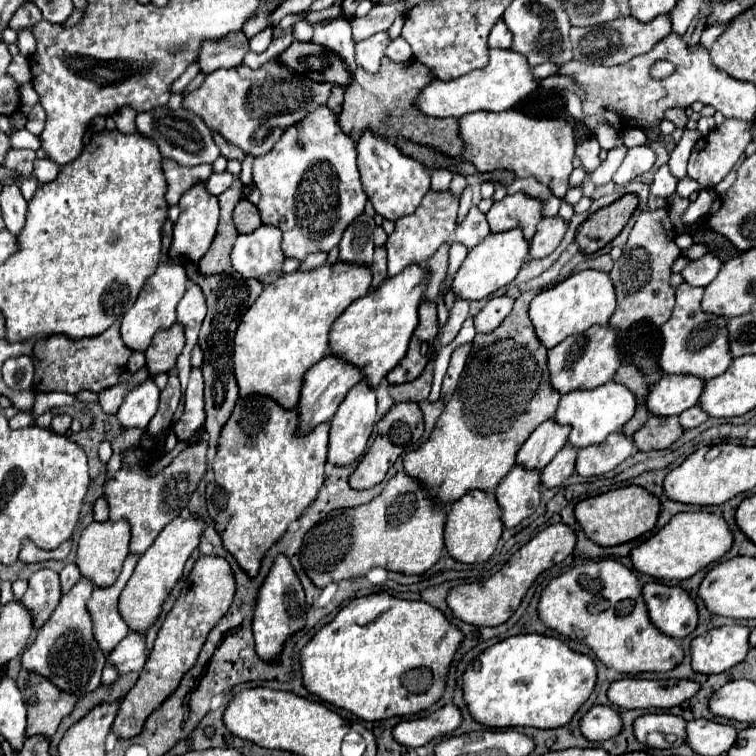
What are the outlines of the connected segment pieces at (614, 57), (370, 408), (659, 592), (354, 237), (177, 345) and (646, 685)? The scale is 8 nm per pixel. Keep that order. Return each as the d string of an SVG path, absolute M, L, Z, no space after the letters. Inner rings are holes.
M668 15L656 17L654 21L642 25L640 21L634 21L634 17L620 17L602 25L592 27L572 27L570 39L574 47L574 61L586 63L586 65L622 65L630 61L636 55L648 53L658 41L662 41L666 35L670 35L670 19Z
M364 381L354 385L344 401L340 403L338 411L334 413L330 421L330 445L328 445L328 463L344 467L354 463L358 457L364 455L368 437L372 433L372 427L376 423L376 395L374 389L370 389Z
M646 583L644 599L652 623L666 635L682 639L698 625L698 605L684 587L670 587L664 583Z
M366 213L358 215L346 229L342 241L340 241L340 261L344 263L352 263L352 265L372 265L372 251L374 251L374 243L372 243L372 231L374 231L376 223L372 217L368 217Z
M174 323L168 331L158 331L146 349L146 369L148 377L154 379L160 373L168 373L184 347L182 325Z
M620 679L610 685L608 699L616 707L624 709L670 709L694 697L700 691L700 683L690 679Z

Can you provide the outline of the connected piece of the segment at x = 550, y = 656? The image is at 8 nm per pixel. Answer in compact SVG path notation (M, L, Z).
M526 633L508 637L484 653L464 673L464 699L472 717L486 727L556 729L568 725L596 687L594 659L572 651L562 639Z

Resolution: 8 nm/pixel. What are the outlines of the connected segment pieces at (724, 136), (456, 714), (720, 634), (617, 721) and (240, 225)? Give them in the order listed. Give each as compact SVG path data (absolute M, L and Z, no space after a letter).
M728 117L728 119L724 119L724 123L720 127L710 131L706 137L700 137L696 141L690 161L688 161L688 177L698 181L706 189L716 187L734 169L738 159L744 155L746 145L752 141L752 127L754 127L752 121Z
M446 705L428 717L402 721L394 727L394 739L402 745L422 747L436 737L444 737L462 725L462 713L456 705Z
M726 625L692 641L692 669L696 673L724 673L742 663L750 651L750 629Z
M594 705L580 721L580 729L590 741L606 741L610 737L616 737L620 735L622 727L624 723L620 713L614 707L606 705Z
M240 199L234 209L234 223L236 223L238 233L250 233L258 229L258 225L262 225L258 207L252 205L248 199Z

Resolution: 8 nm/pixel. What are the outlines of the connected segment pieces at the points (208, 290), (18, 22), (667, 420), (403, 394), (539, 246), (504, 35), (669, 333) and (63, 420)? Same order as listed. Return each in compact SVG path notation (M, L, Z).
M180 259L180 263L182 261L186 265L190 281L194 281L202 289L202 293L206 297L206 303L208 303L208 311L212 313L212 319L208 321L208 327L206 327L206 319L202 323L198 345L204 351L202 373L204 373L204 381L206 381L206 435L208 435L208 445L210 447L218 447L220 431L226 425L226 421L230 419L232 409L234 409L236 399L238 399L238 385L236 385L234 367L232 367L234 329L238 327L240 317L248 311L248 307L262 293L262 283L256 281L256 279L244 279L238 273L224 273L224 275L204 277L204 275L198 273L196 265L188 263L186 259Z
M26 3L26 5L22 5L22 9L18 9L18 13L14 13L14 17L10 21L10 29L14 29L14 31L32 29L40 21L42 21L42 13L38 13L36 5Z
M648 417L646 423L632 435L638 451L668 449L684 429L678 425L678 417Z
M437 349L431 354L430 361L424 369L424 373L410 381L410 383L404 383L400 385L390 385L390 395L396 399L396 403L400 401L426 401L428 399L428 393L432 389L432 375L434 375L434 361L437 356Z
M552 217L552 219L542 219L538 223L538 231L530 241L530 251L528 257L530 259L544 259L548 257L562 241L564 233L566 233L566 223L560 217Z
M498 21L488 37L488 47L490 49L508 49L510 47L510 31L506 29L506 23L504 21Z
M686 283L676 287L676 307L672 317L662 325L662 353L660 353L660 369L666 375L696 375L704 381L722 375L730 363L728 337L726 337L726 319L718 315L706 315L700 309L702 287L690 287Z
M56 415L52 419L52 425L50 429L56 431L56 433L66 433L70 429L70 423L72 423L72 417L70 415Z

